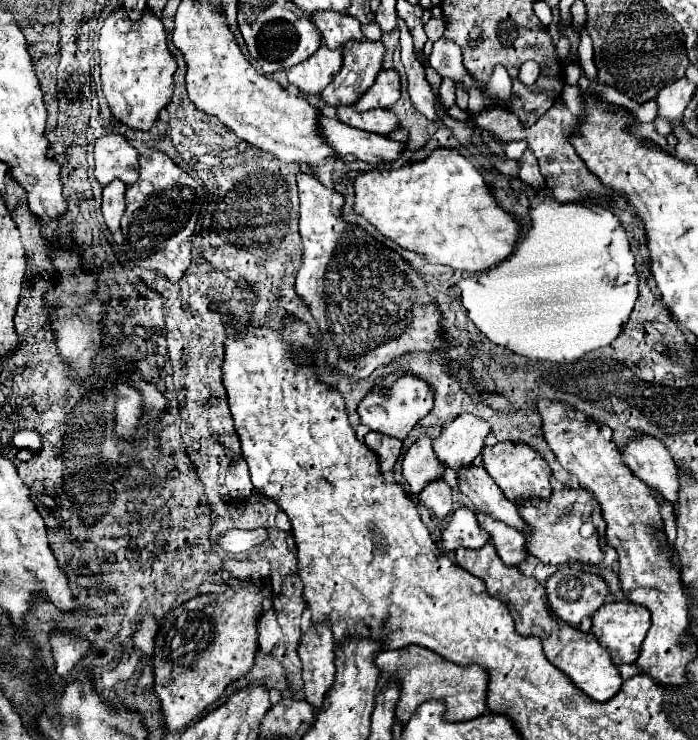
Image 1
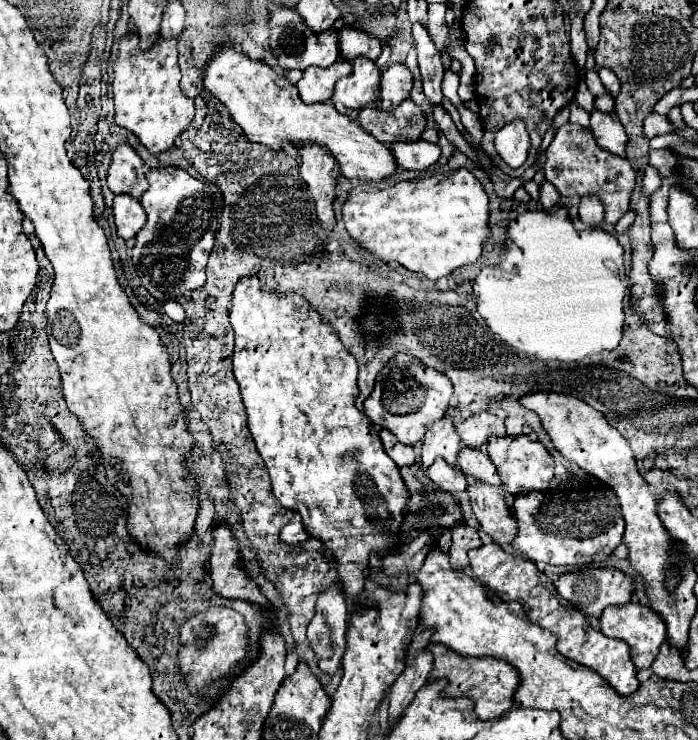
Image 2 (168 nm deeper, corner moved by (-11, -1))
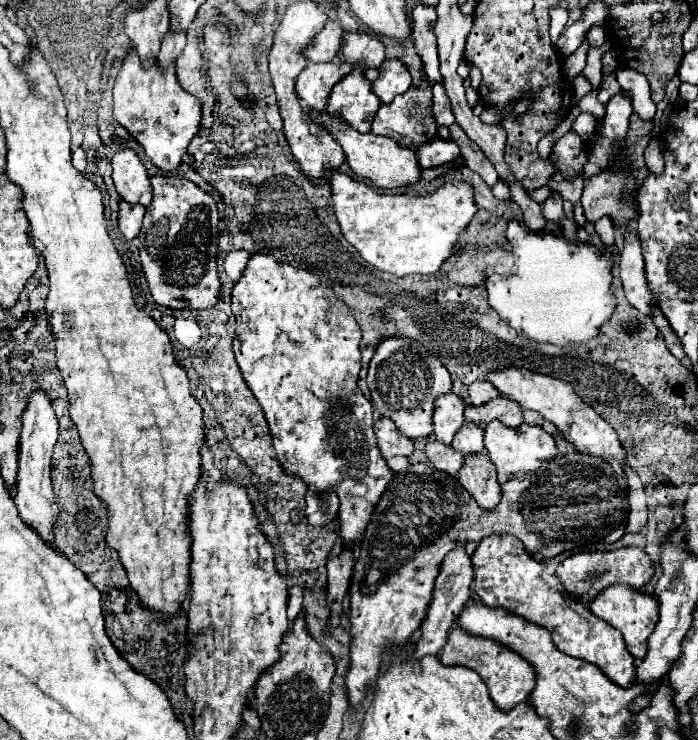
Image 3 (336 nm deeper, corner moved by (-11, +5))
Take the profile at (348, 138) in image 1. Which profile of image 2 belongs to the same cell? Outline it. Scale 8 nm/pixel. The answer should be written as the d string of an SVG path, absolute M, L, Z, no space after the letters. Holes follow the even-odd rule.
M414 141L414 143L392 143L390 145L396 163L400 169L412 169L412 171L424 171L430 165L434 165L442 151L436 143L428 141Z

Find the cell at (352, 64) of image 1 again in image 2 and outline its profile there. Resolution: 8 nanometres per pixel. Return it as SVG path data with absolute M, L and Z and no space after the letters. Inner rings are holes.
M358 57L354 73L338 79L332 95L334 107L350 119L358 117L358 109L380 103L380 71L374 61Z

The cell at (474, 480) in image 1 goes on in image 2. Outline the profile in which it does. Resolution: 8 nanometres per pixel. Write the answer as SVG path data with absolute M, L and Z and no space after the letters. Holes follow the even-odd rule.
M462 447L460 455L458 455L458 467L464 471L464 475L468 479L484 481L490 485L502 485L500 477L496 475L494 463L488 459L484 449L472 451L472 447Z

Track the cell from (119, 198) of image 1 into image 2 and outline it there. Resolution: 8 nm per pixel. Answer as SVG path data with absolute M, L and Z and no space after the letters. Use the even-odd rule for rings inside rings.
M116 195L114 197L114 223L116 223L118 237L122 239L134 237L146 223L146 213L140 201L132 199L130 195Z

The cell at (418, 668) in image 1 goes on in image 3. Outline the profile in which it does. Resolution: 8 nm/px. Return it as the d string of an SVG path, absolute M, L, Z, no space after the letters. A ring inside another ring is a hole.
M452 627L448 631L448 641L440 653L440 661L444 665L464 665L464 667L474 669L486 683L494 705L502 711L510 711L512 707L522 703L534 689L534 669L526 659L522 659L518 653L510 651L508 647L496 641L472 637L458 627Z

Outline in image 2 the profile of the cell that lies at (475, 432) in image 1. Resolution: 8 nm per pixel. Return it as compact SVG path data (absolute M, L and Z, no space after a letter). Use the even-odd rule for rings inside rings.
M488 411L476 413L476 415L468 417L466 421L458 423L456 431L458 431L462 443L468 447L482 447L492 433L506 435L504 421L500 417L496 417L494 413L488 413Z

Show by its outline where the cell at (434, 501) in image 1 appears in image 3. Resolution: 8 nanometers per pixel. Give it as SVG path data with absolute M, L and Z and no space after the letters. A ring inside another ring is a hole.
M428 441L426 455L436 469L440 469L448 475L456 475L460 471L460 467L464 465L464 457L460 457L460 453L456 453L452 447L436 445L436 441Z

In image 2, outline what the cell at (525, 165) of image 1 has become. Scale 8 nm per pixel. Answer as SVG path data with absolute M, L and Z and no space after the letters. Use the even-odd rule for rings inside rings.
M544 181L542 187L540 187L540 203L542 203L542 207L552 209L552 207L558 205L558 201L560 201L560 193L556 191L556 187L550 185L548 181Z

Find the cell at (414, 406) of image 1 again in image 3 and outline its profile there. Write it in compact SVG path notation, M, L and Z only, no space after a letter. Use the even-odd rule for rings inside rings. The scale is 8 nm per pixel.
M390 337L378 345L370 361L368 389L374 409L380 415L390 417L406 437L418 439L432 435L434 401L452 389L452 379L436 355L428 353L426 349L422 353L422 347L418 347L412 339Z

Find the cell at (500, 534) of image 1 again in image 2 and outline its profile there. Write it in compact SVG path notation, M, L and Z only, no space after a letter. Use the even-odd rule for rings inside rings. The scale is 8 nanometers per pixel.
M472 483L468 485L468 497L472 511L480 521L484 533L488 533L498 545L508 549L518 533L518 525L506 505L504 487L488 487L486 483Z

